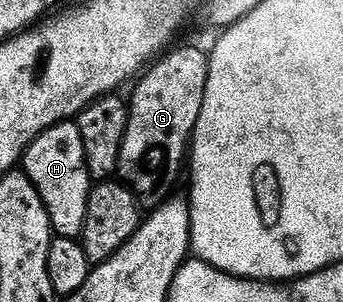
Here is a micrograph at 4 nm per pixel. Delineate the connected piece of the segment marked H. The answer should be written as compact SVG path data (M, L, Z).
M77 121L58 122L52 128L45 130L22 155L20 166L32 180L32 184L48 212L51 231L60 238L78 238L84 228L84 216L88 212L88 196L92 189L92 179L84 156L84 136L80 136Z

